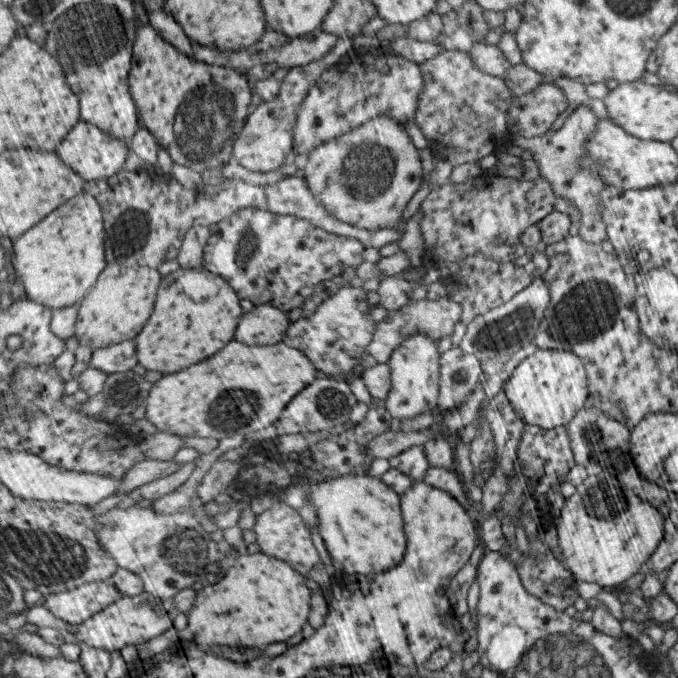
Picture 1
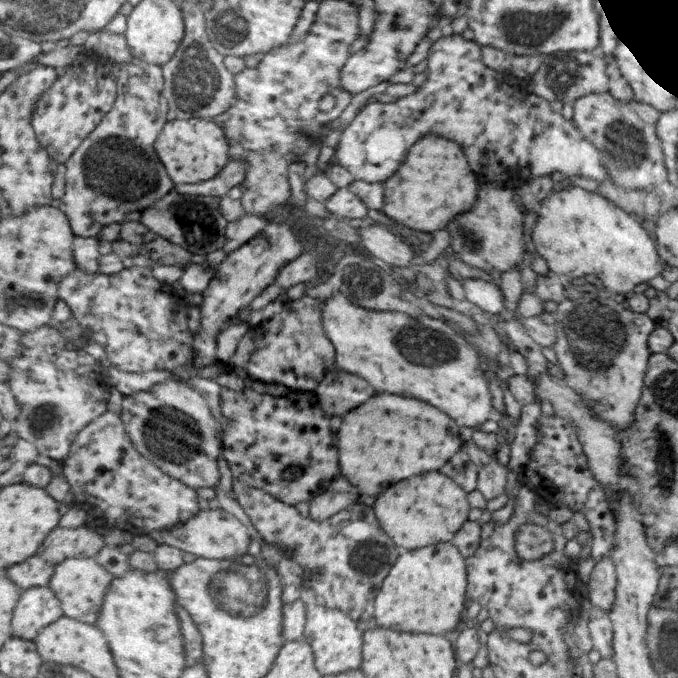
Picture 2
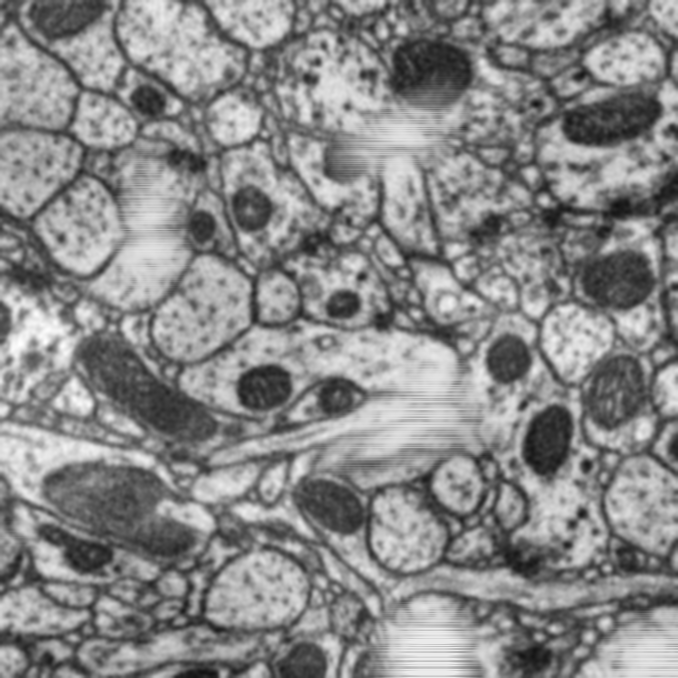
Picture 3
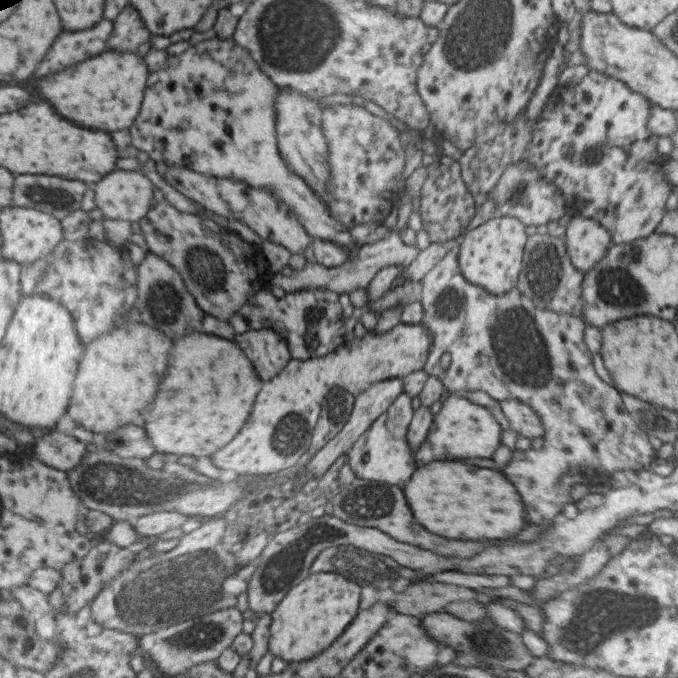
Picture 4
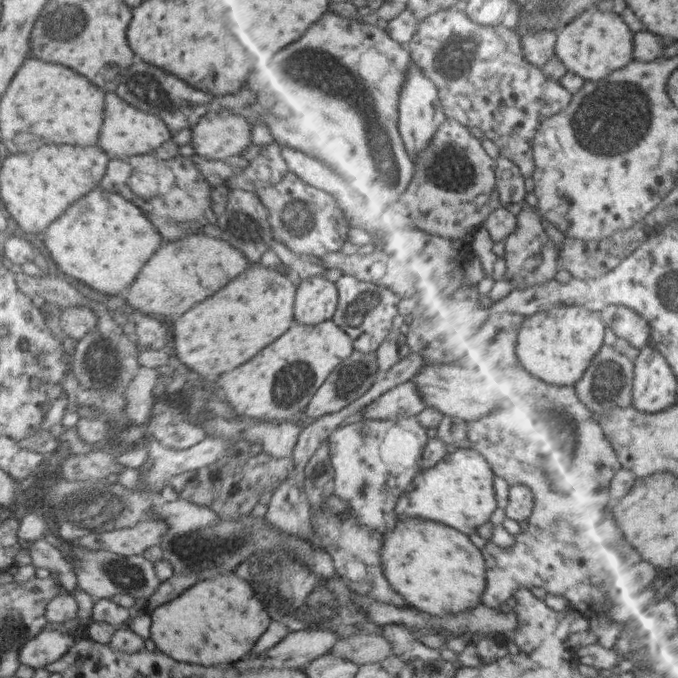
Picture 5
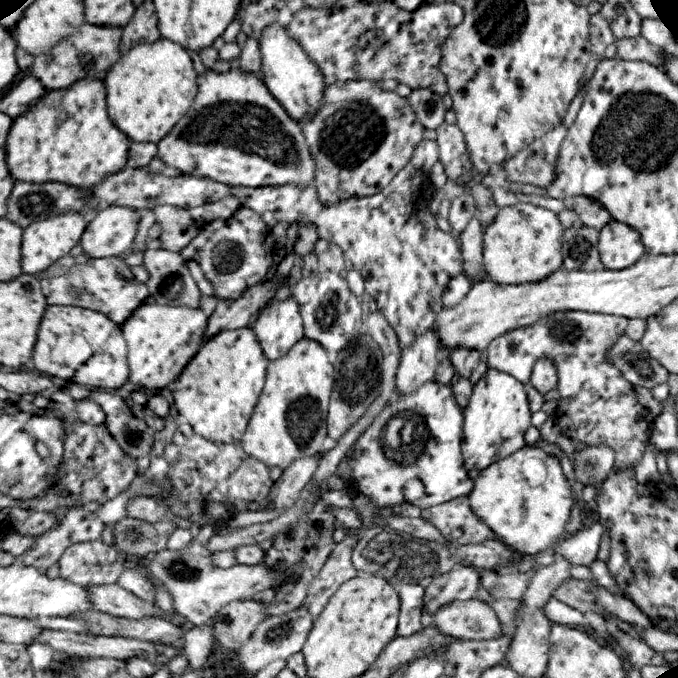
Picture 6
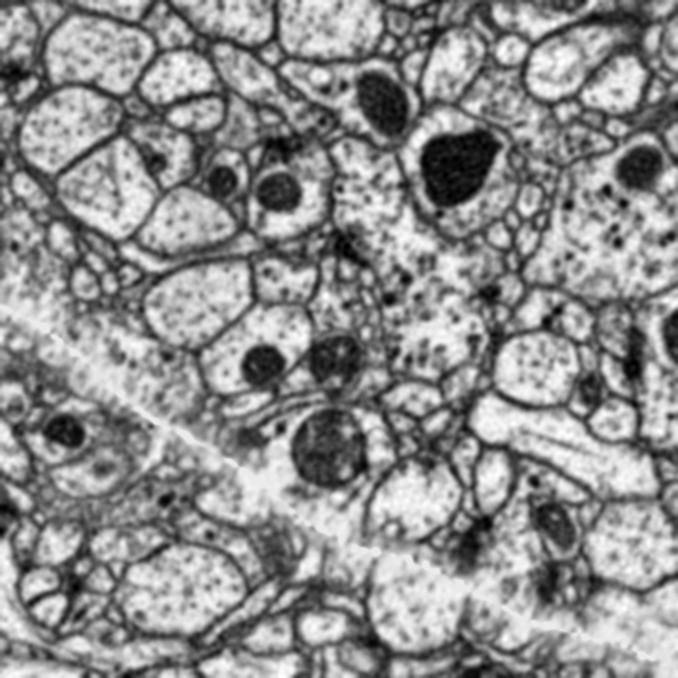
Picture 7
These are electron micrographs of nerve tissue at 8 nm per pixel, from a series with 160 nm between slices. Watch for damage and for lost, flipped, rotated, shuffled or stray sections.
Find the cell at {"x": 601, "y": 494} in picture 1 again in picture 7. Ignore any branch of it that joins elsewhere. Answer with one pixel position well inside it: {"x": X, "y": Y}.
{"x": 633, "y": 545}

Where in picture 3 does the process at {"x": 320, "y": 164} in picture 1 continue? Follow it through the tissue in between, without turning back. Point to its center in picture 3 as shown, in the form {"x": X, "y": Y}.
{"x": 344, "y": 180}

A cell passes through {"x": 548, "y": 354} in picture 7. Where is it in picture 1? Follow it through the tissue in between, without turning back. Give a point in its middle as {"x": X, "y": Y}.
{"x": 548, "y": 388}

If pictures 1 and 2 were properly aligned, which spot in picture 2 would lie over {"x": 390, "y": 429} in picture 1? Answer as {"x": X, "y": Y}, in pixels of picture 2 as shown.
{"x": 337, "y": 230}

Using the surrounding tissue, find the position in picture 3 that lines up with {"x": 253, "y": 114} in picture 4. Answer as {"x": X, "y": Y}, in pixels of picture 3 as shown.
{"x": 366, "y": 119}

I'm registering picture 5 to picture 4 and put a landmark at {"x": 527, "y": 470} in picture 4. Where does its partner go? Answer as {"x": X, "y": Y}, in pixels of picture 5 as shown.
{"x": 495, "y": 553}

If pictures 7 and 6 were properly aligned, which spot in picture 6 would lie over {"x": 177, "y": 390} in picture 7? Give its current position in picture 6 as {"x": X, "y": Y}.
{"x": 253, "y": 480}

